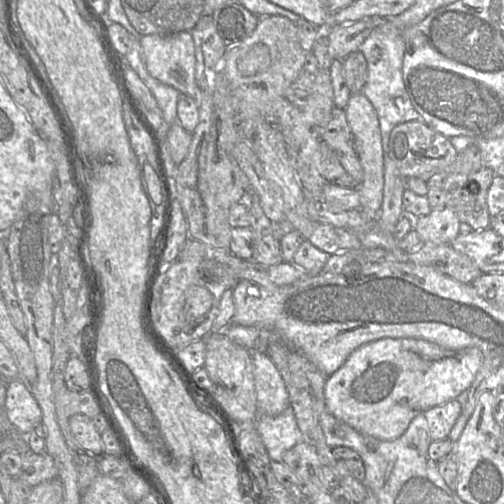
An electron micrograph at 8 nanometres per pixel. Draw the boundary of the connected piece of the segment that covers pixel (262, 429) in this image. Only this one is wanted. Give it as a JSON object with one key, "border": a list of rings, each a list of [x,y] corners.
{"border":[[[290,406],[277,416],[259,415],[255,429],[272,461],[282,462],[283,454],[302,442],[301,431]]]}

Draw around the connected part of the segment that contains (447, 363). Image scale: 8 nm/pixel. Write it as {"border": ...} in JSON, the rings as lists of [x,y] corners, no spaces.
{"border":[[[383,338],[355,349],[343,365],[327,377],[324,388],[326,409],[339,421],[355,430],[390,441],[399,438],[418,414],[456,399],[472,384],[483,362],[483,354],[476,347],[461,350],[445,349],[437,344],[413,338]]]}

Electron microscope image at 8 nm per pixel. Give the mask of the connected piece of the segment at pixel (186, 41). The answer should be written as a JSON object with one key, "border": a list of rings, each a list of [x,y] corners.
{"border":[[[191,31],[173,34],[141,35],[139,38],[146,68],[151,76],[176,88],[181,94],[200,100],[197,84],[195,46]]]}

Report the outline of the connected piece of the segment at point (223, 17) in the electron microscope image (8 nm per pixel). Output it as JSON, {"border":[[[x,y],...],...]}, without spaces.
{"border":[[[239,2],[219,7],[211,17],[227,45],[235,45],[249,37],[260,21],[260,16],[253,14]]]}

